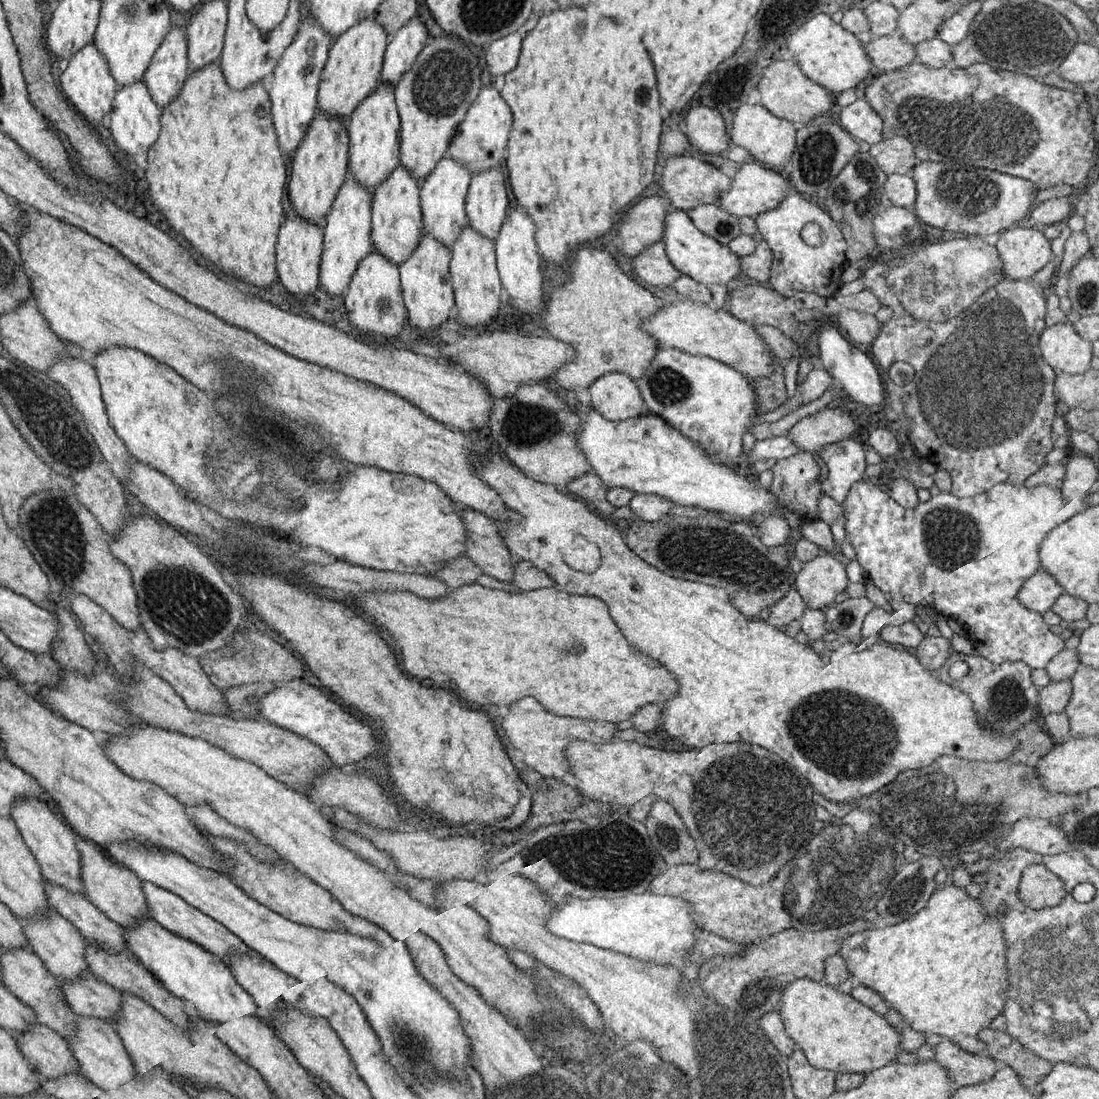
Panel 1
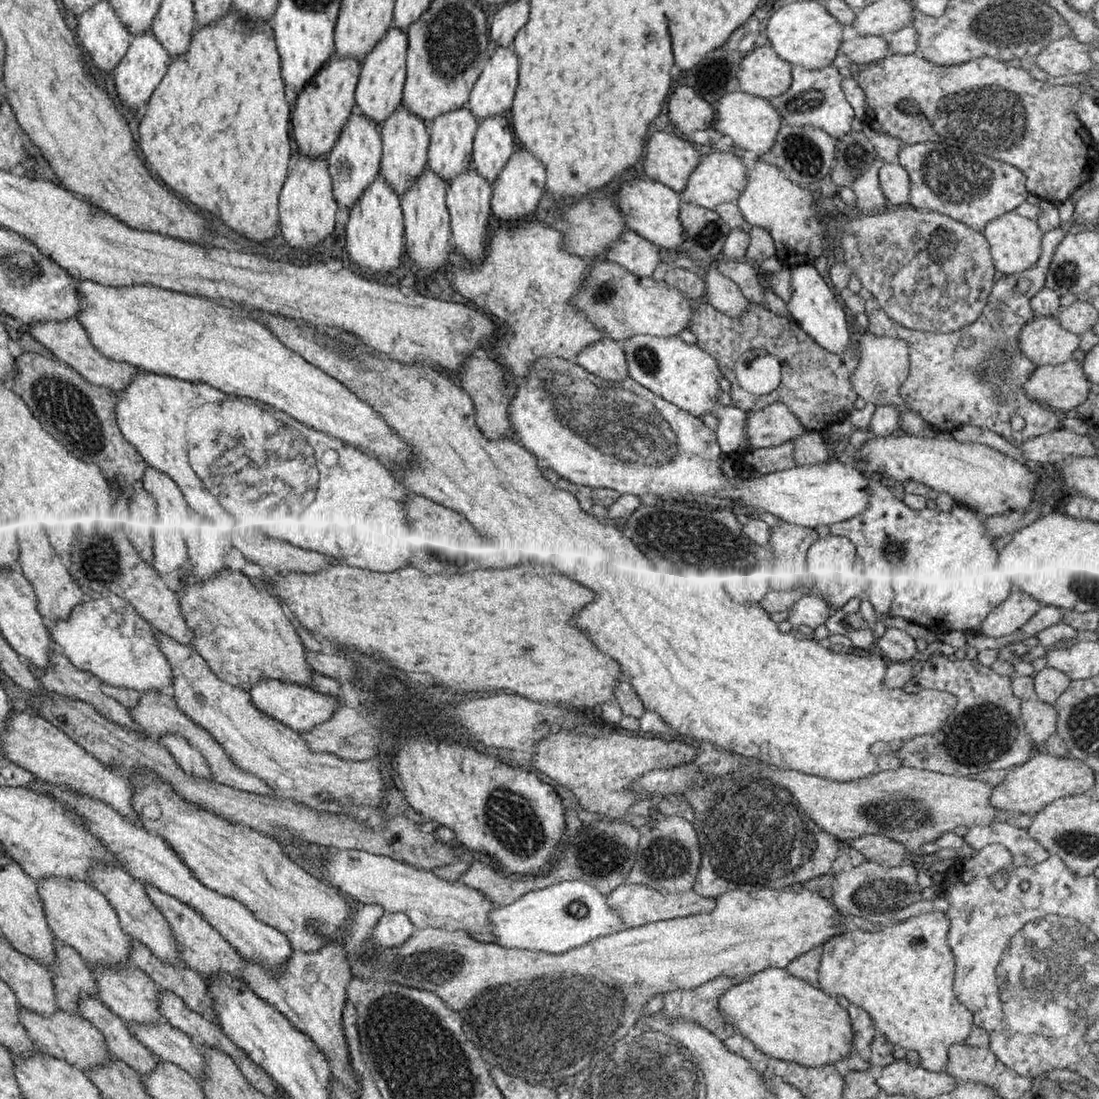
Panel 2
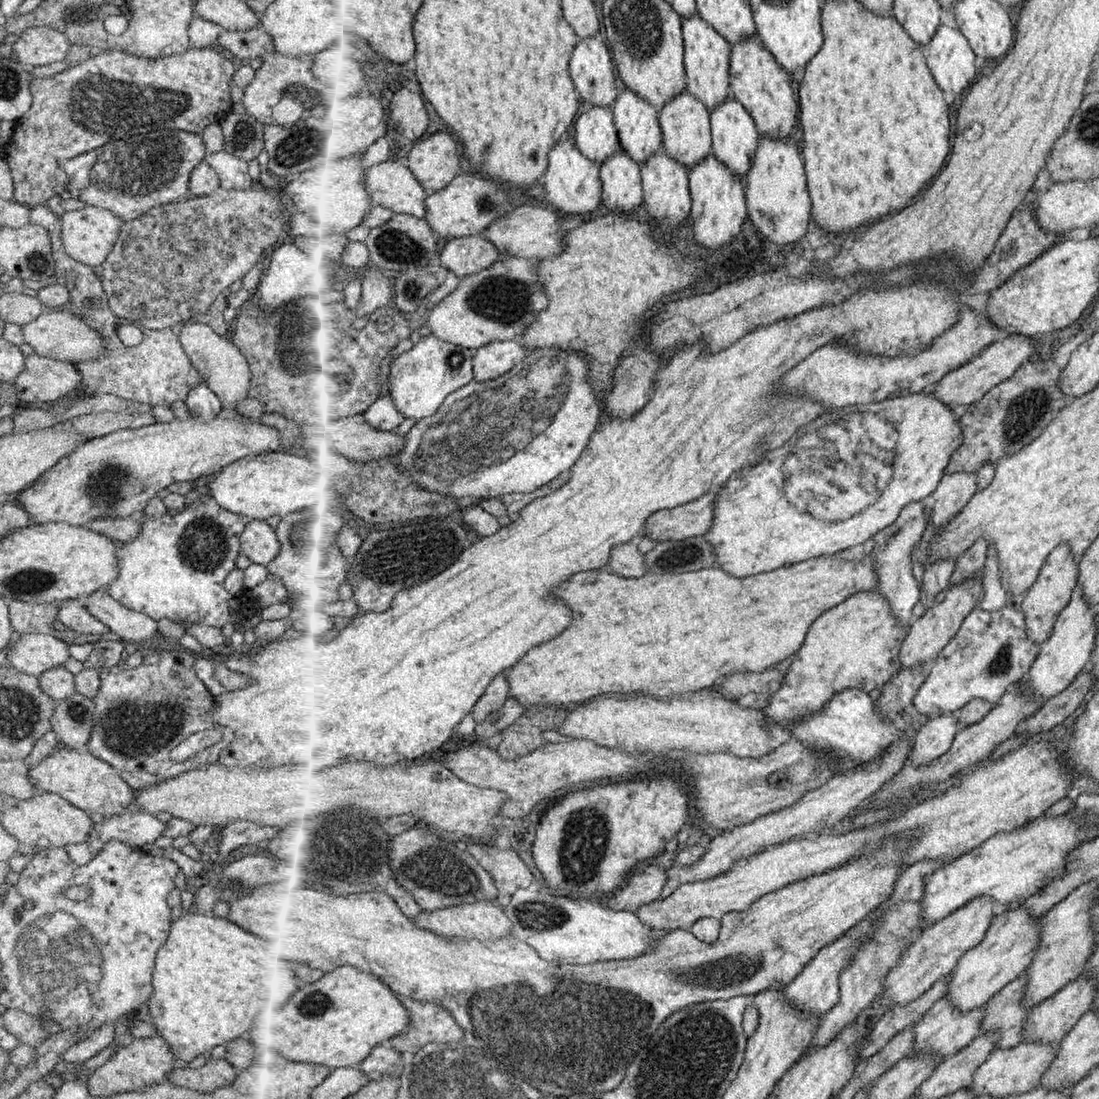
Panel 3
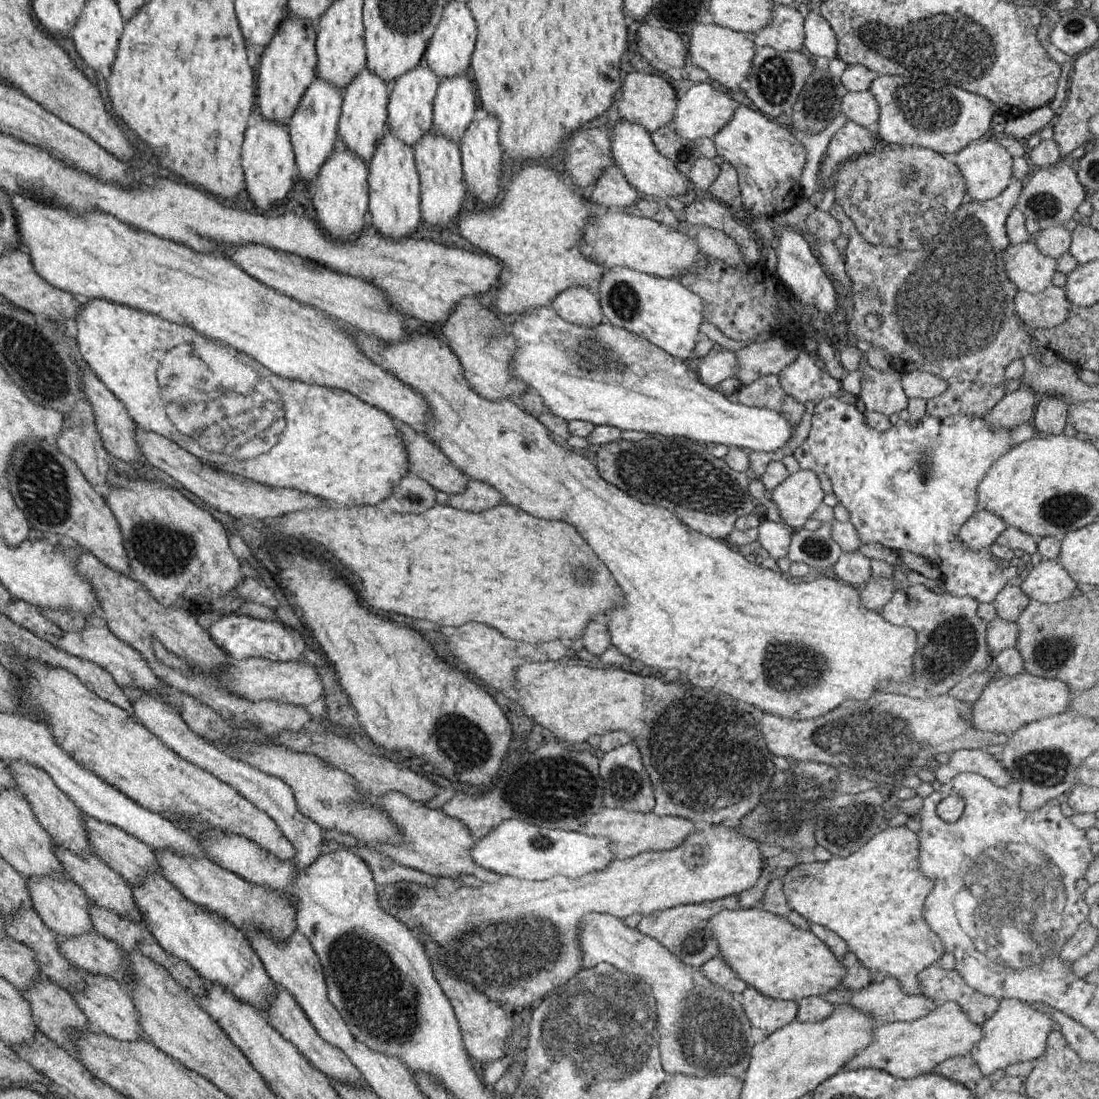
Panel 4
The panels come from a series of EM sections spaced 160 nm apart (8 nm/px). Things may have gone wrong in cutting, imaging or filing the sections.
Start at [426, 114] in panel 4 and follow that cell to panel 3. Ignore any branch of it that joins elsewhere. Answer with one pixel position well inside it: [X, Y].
[637, 124]

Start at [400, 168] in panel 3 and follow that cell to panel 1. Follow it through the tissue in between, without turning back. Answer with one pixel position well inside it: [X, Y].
[753, 190]

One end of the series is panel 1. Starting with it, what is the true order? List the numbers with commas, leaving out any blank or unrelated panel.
1, 4, 2, 3

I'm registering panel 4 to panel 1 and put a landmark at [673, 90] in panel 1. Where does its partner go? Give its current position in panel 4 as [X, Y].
[637, 14]

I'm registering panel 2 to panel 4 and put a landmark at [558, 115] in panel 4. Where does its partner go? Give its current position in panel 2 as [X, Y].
[596, 184]

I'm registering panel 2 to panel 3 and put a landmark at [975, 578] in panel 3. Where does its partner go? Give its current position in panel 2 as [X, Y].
[129, 570]

